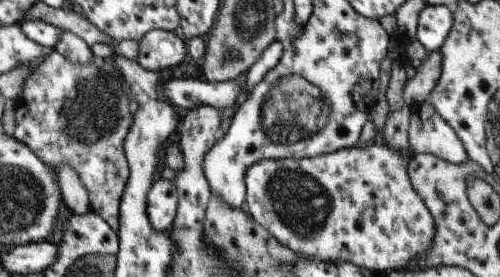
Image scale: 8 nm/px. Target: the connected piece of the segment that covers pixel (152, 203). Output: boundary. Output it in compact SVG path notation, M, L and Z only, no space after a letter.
M158 179L146 194L146 215L154 231L168 229L176 214L178 195L172 180Z

